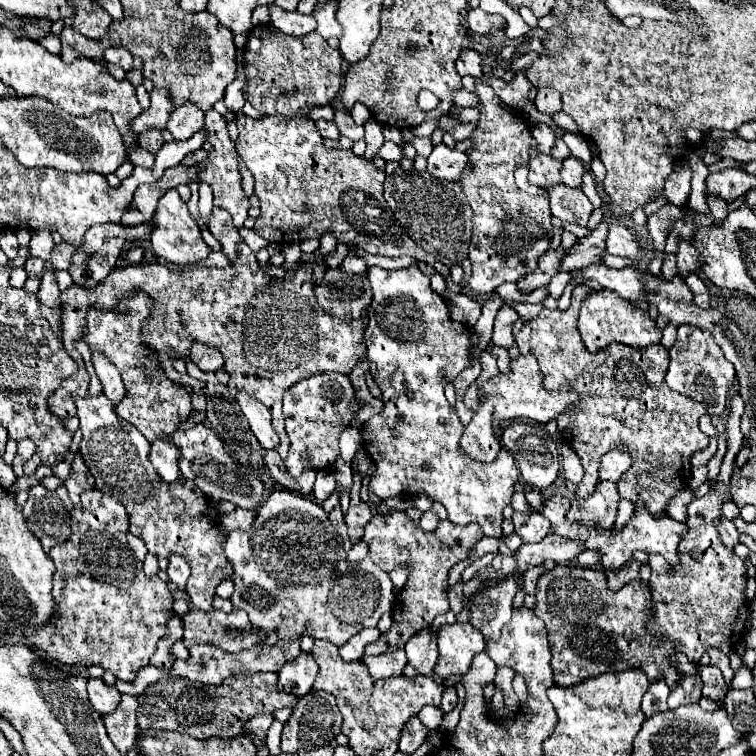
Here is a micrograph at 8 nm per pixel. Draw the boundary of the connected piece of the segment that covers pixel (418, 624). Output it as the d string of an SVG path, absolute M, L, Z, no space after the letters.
M394 510L388 516L376 514L370 524L364 528L364 542L370 548L370 558L374 564L380 566L380 570L390 572L398 566L398 562L406 564L410 574L406 586L396 594L394 608L392 608L392 628L380 636L378 642L366 646L366 656L378 656L384 652L394 652L398 648L404 648L408 638L412 634L418 634L420 630L426 630L430 622L438 616L450 610L448 596L446 596L446 580L448 570L460 562L466 560L474 548L474 544L482 538L482 530L478 524L466 524L458 526L450 520L444 520L438 524L434 532L422 532L418 524L410 522L404 512Z

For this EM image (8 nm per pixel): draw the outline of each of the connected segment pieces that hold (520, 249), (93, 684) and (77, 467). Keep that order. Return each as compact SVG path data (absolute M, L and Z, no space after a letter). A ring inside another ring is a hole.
M476 82L474 92L480 98L480 120L470 136L472 148L466 152L470 166L462 170L458 184L472 208L472 240L468 254L472 276L468 286L478 294L486 294L504 282L518 282L518 278L536 270L538 258L550 248L552 214L546 196L526 194L514 184L514 170L520 164L526 166L534 154L540 154L528 118L518 110L502 106L502 100L486 82Z
M88 678L88 696L90 704L98 710L100 716L112 714L120 702L120 692L116 686L106 686L102 678Z
M80 454L74 456L74 460L72 460L72 474L70 474L70 478L64 484L68 488L72 504L76 508L80 506L80 494L94 488L94 478L92 478L90 470L86 468L86 464L84 464L84 460L82 460Z

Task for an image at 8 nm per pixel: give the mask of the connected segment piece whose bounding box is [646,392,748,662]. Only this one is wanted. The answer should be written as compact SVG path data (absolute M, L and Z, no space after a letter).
M736 392L730 396L728 402L728 416L726 416L726 432L728 432L728 450L724 462L720 466L720 474L710 486L708 494L702 498L694 498L688 504L688 532L678 546L680 564L668 566L662 556L650 554L650 592L652 592L652 606L650 618L646 622L648 632L656 640L672 642L676 652L684 652L690 662L698 662L708 648L718 648L726 654L740 642L748 612L744 608L744 588L746 588L746 568L742 560L726 548L718 538L718 522L722 518L722 504L730 500L730 476L736 454L744 442L742 432L738 430L738 422L742 422L744 402L742 396Z

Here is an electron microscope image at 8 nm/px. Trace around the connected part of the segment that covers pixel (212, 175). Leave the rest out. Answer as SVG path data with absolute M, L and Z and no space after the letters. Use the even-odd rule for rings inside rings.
M212 108L206 112L206 140L212 144L212 152L208 154L208 160L202 162L202 170L200 170L200 182L206 182L212 192L214 192L214 206L220 206L220 208L226 208L230 214L232 214L232 220L234 220L234 226L236 228L242 228L244 226L244 220L248 218L248 208L250 208L250 202L248 202L248 196L242 192L242 186L240 186L240 170L238 170L238 162L236 162L236 150L234 150L234 144L228 136L228 130L226 130L226 120Z

